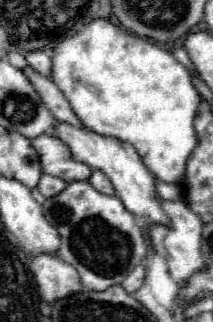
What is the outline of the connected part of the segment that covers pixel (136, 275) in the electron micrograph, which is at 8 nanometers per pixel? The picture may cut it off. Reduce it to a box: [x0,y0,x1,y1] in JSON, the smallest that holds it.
[121,264,145,292]

